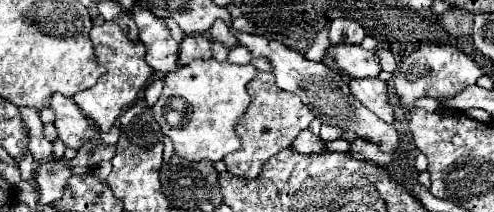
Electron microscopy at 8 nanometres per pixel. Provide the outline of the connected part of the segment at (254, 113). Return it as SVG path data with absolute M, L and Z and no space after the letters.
M260 71L258 77L248 83L248 95L250 95L250 105L246 109L246 115L238 123L238 135L242 137L242 147L234 153L228 153L224 157L224 163L226 163L228 173L254 181L270 157L274 157L282 149L290 147L292 141L296 139L296 135L302 129L308 129L314 115L300 101L300 97L296 97L296 93L288 93L288 91L280 89L276 85L272 73Z

